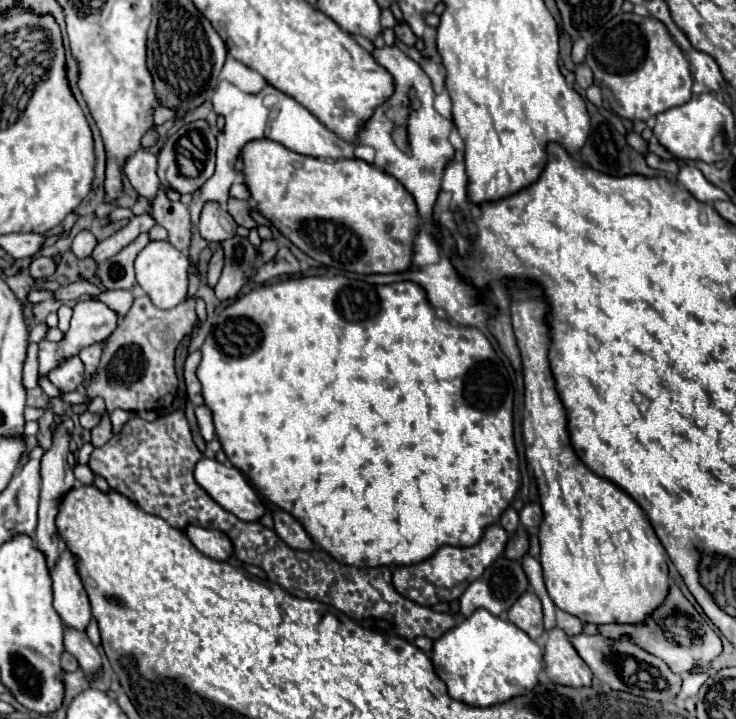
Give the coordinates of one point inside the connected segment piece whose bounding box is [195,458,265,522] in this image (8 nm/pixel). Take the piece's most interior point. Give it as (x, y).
(225, 484)

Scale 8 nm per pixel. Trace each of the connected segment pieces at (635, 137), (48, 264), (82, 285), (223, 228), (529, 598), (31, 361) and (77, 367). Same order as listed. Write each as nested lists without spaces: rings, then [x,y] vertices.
[[[633,130],[627,132],[627,144],[629,144],[633,150],[637,150],[639,154],[647,152],[647,142],[641,138],[641,134],[637,134],[637,132],[633,132]]]
[[[37,256],[37,258],[31,262],[31,266],[29,266],[29,274],[31,274],[33,278],[37,278],[37,280],[47,280],[47,278],[53,276],[55,268],[57,268],[57,264],[55,264],[53,258]]]
[[[73,282],[73,284],[61,288],[61,300],[63,300],[63,302],[67,302],[67,300],[77,300],[81,294],[99,296],[101,292],[103,292],[103,290],[101,290],[97,284],[91,284],[91,282]]]
[[[217,202],[203,204],[199,218],[199,232],[207,242],[223,242],[235,236],[235,220],[231,214]]]
[[[525,592],[507,612],[507,620],[521,628],[531,640],[543,636],[543,610],[541,602],[533,592]]]
[[[29,346],[29,352],[27,352],[25,370],[23,370],[23,386],[25,388],[37,386],[37,354],[35,354],[35,348],[31,348],[31,346]]]
[[[75,356],[65,360],[57,370],[49,374],[49,380],[61,390],[61,392],[73,392],[79,388],[83,380],[83,362]]]

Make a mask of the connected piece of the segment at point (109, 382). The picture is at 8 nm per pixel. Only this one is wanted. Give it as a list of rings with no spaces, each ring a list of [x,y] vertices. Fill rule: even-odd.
[[[147,294],[135,298],[129,314],[119,322],[117,330],[109,336],[107,346],[103,350],[103,358],[101,364],[97,368],[97,372],[93,374],[89,386],[87,386],[87,396],[95,398],[101,396],[105,400],[107,406],[107,416],[103,418],[101,426],[91,430],[91,444],[95,448],[103,446],[113,434],[111,434],[111,424],[109,424],[109,414],[117,408],[121,410],[159,410],[159,408],[169,408],[171,402],[177,396],[177,374],[175,374],[175,350],[179,346],[179,342],[191,332],[193,324],[195,324],[195,298],[187,298],[181,304],[177,304],[171,310],[159,310]]]

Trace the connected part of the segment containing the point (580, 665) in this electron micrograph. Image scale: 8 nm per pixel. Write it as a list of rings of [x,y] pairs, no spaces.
[[[553,628],[545,636],[543,650],[543,668],[555,684],[581,688],[591,686],[591,670],[581,660],[569,636],[561,628]]]

